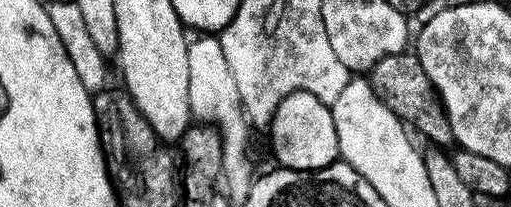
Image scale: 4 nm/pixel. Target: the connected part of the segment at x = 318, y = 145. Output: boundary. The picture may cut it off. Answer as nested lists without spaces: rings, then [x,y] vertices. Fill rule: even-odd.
[[[291,92],[275,107],[273,121],[267,127],[269,138],[273,141],[273,154],[277,157],[276,165],[287,170],[321,170],[331,166],[339,158],[339,136],[335,132],[335,120],[330,103],[311,96],[311,92]]]

